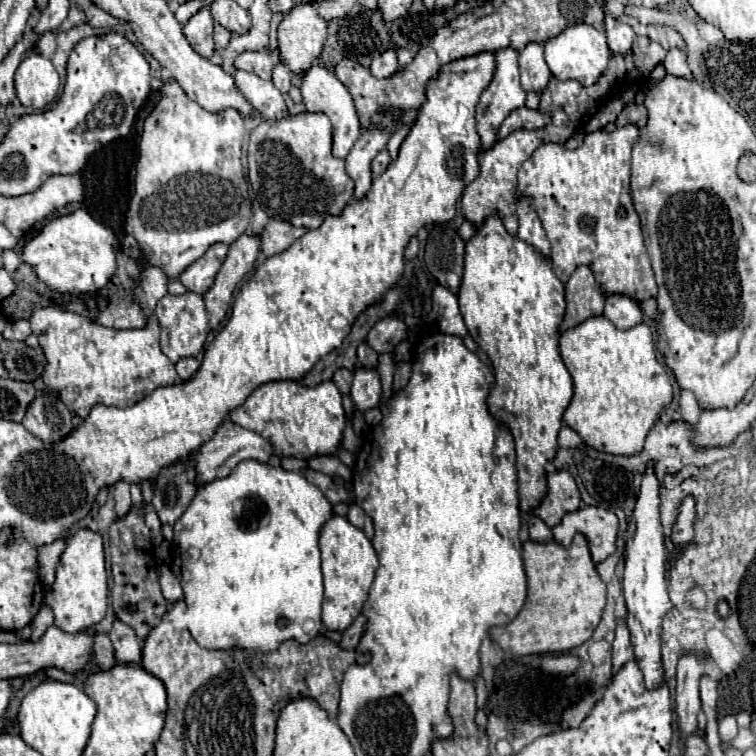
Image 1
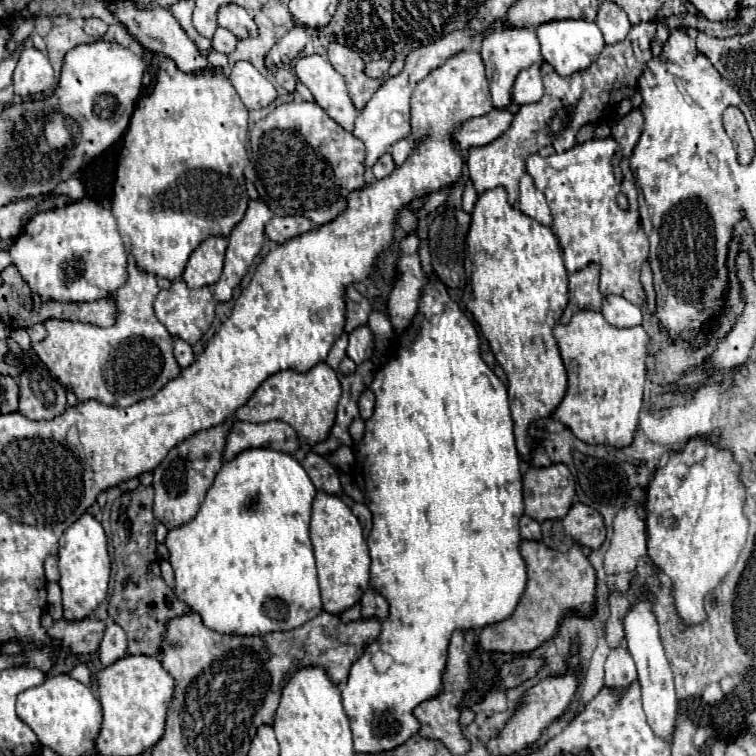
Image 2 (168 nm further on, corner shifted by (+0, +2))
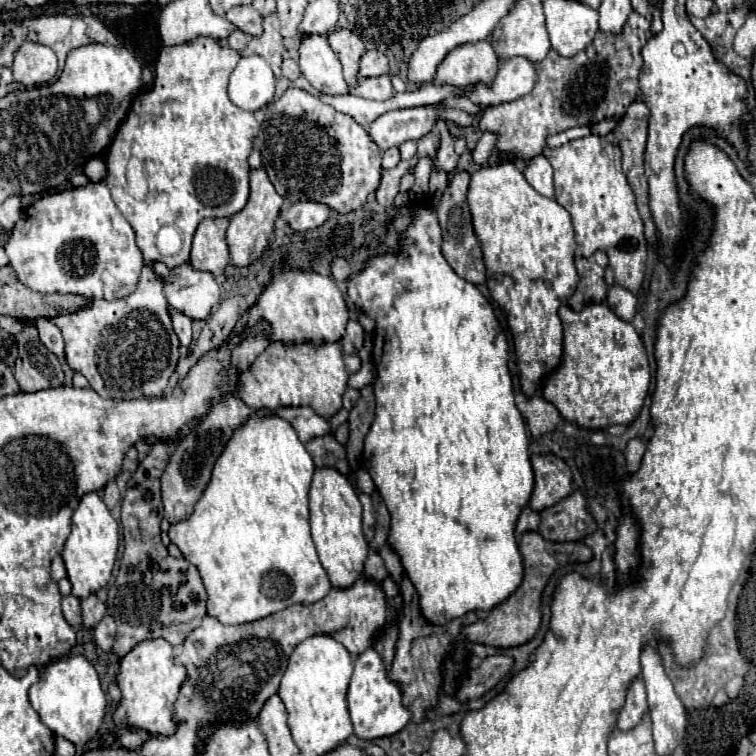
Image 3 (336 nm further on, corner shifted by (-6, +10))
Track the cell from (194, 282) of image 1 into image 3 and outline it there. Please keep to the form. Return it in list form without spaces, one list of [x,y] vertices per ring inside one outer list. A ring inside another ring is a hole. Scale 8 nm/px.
[[[204,218],[198,224],[190,256],[190,264],[194,270],[212,272],[214,276],[220,276],[226,270],[230,262],[226,230],[228,218]]]

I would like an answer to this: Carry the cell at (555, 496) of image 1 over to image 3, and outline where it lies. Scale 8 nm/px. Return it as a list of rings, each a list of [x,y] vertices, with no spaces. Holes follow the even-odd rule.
[[[536,454],[532,456],[534,468],[534,492],[528,506],[536,512],[554,506],[558,500],[572,492],[572,472],[562,458],[556,454]]]

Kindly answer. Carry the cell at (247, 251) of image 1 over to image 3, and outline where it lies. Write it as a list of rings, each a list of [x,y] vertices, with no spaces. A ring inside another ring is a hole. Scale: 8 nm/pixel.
[[[264,168],[250,170],[250,198],[248,198],[248,204],[238,214],[234,214],[230,218],[230,226],[226,230],[232,264],[248,266],[266,250],[268,240],[274,232],[274,220],[278,218],[280,206],[282,206],[282,196],[274,190],[266,170]]]

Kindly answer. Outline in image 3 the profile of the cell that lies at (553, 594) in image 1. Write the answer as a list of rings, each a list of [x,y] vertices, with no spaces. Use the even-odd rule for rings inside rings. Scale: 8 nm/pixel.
[[[524,532],[520,538],[520,544],[518,544],[518,550],[524,560],[522,584],[502,604],[494,606],[488,612],[488,618],[462,628],[464,636],[470,642],[486,644],[486,646],[494,646],[494,648],[512,648],[512,646],[526,644],[538,632],[540,618],[542,618],[540,598],[542,598],[542,590],[544,590],[548,578],[552,576],[552,572],[566,564],[566,556],[570,562],[586,562],[592,558],[592,550],[584,542],[548,542],[538,532]]]

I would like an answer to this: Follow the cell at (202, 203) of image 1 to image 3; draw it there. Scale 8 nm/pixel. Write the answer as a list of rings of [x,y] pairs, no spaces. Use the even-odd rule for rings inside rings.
[[[198,36],[192,42],[162,48],[154,70],[154,86],[136,96],[126,118],[118,126],[112,144],[106,152],[106,186],[112,192],[116,206],[124,212],[136,232],[136,244],[140,246],[144,260],[164,262],[168,268],[176,268],[190,260],[190,244],[198,224],[204,218],[230,218],[246,206],[248,200],[248,154],[260,124],[254,114],[240,110],[230,102],[226,86],[228,76],[236,68],[240,54],[232,48],[220,46],[214,38]],[[136,156],[142,164],[146,178],[144,198],[134,198],[128,190],[126,168],[128,160]]]

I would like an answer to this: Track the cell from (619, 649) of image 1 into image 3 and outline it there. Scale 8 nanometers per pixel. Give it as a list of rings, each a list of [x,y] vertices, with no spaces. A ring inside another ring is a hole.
[[[636,678],[630,688],[628,688],[628,694],[626,694],[626,702],[620,710],[620,716],[618,716],[618,730],[626,732],[626,730],[632,730],[634,726],[640,724],[640,720],[644,718],[648,710],[648,704],[646,704],[646,688],[644,688],[644,682],[642,678]]]

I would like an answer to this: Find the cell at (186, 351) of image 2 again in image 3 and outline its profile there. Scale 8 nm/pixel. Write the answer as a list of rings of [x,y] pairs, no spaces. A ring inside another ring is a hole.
[[[170,308],[170,316],[172,316],[172,324],[174,324],[174,332],[178,334],[178,340],[184,348],[190,346],[192,342],[192,320],[188,316],[184,316],[182,312]]]

